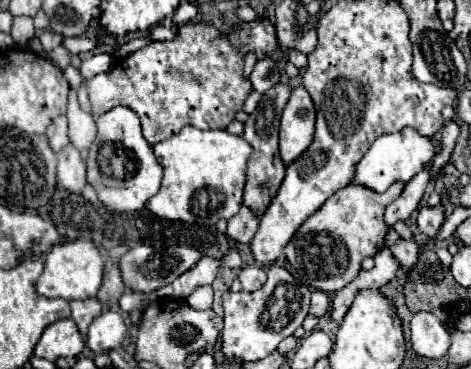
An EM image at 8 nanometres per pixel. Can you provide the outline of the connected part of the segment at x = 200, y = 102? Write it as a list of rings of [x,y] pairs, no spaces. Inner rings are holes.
[[[199,21],[181,25],[171,41],[155,41],[127,55],[115,63],[111,71],[87,79],[85,85],[95,117],[107,113],[117,105],[125,105],[139,115],[143,123],[143,135],[151,145],[155,145],[177,135],[185,125],[193,125],[197,129],[225,129],[235,119],[235,113],[243,109],[245,99],[253,91],[251,81],[243,77],[243,65],[243,53],[229,41],[227,33],[211,23]]]

